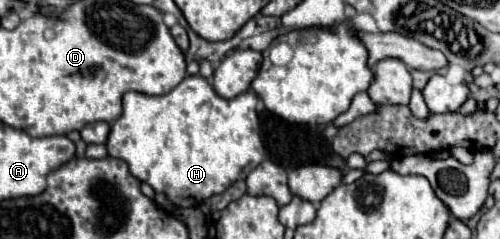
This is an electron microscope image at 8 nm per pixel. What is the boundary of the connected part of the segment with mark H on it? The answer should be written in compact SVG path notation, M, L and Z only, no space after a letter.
M187 75L173 91L159 97L127 91L123 95L123 115L111 125L107 151L111 157L125 159L139 181L149 183L155 193L165 193L177 207L197 207L211 195L223 193L235 181L245 179L263 161L265 147L259 135L257 101L253 91L223 99L201 75Z

